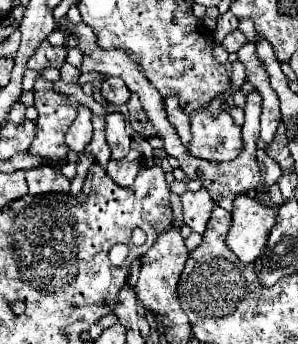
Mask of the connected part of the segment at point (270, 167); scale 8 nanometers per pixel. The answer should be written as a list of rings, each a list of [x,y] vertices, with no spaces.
[[[257,150],[257,160],[262,162],[265,167],[264,183],[267,188],[263,192],[267,192],[269,188],[275,184],[281,176],[282,171],[279,165],[269,157],[263,150]]]

